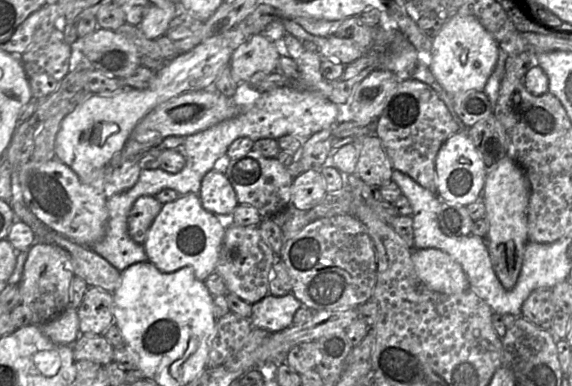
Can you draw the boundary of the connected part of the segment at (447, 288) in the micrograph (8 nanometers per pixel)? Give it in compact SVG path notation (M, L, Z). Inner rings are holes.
M436 248L413 249L411 257L418 277L431 290L452 295L470 288L462 266L446 252Z

